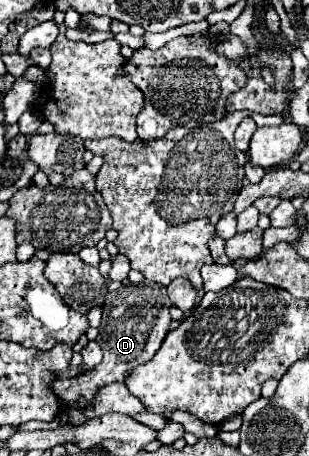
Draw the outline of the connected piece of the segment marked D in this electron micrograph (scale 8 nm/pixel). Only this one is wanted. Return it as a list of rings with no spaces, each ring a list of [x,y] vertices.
[[[147,279],[137,285],[131,281],[123,281],[119,289],[109,291],[103,303],[103,321],[99,325],[99,337],[97,337],[97,343],[103,349],[103,361],[85,375],[71,379],[57,379],[53,391],[59,393],[63,401],[77,403],[81,399],[91,401],[95,393],[107,383],[125,381],[131,369],[147,363],[159,351],[171,323],[169,307],[171,299],[165,287],[161,287],[159,283],[151,283]]]

